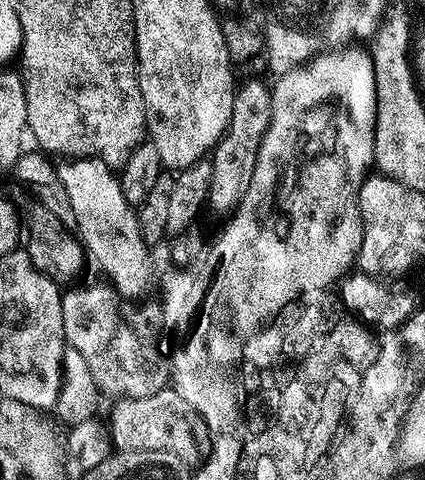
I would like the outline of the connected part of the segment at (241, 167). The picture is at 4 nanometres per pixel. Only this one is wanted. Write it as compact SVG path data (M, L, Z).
M248 81L239 86L234 99L234 111L230 115L228 129L221 137L211 154L212 178L210 179L210 195L208 205L216 213L233 210L236 204L246 195L246 187L250 187L250 175L254 171L254 163L258 159L258 151L262 147L262 139L268 131L272 118L272 90L260 81Z

